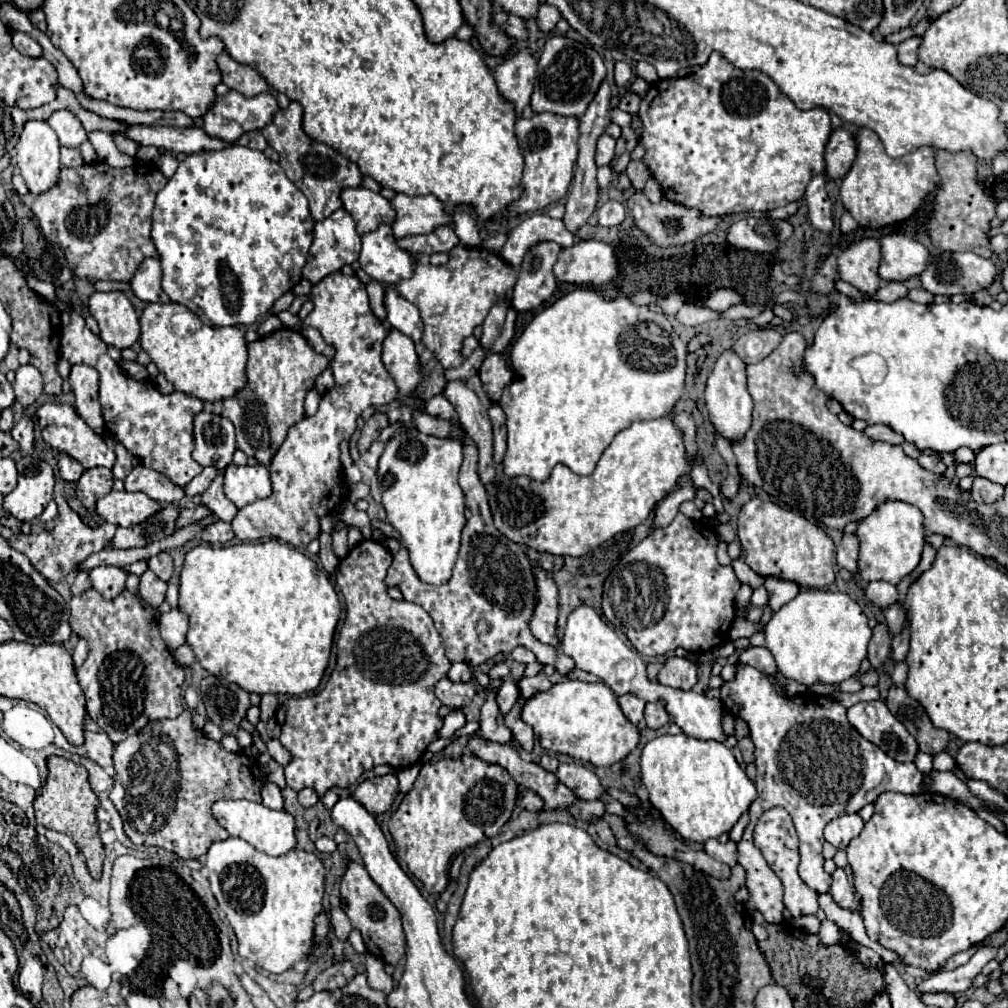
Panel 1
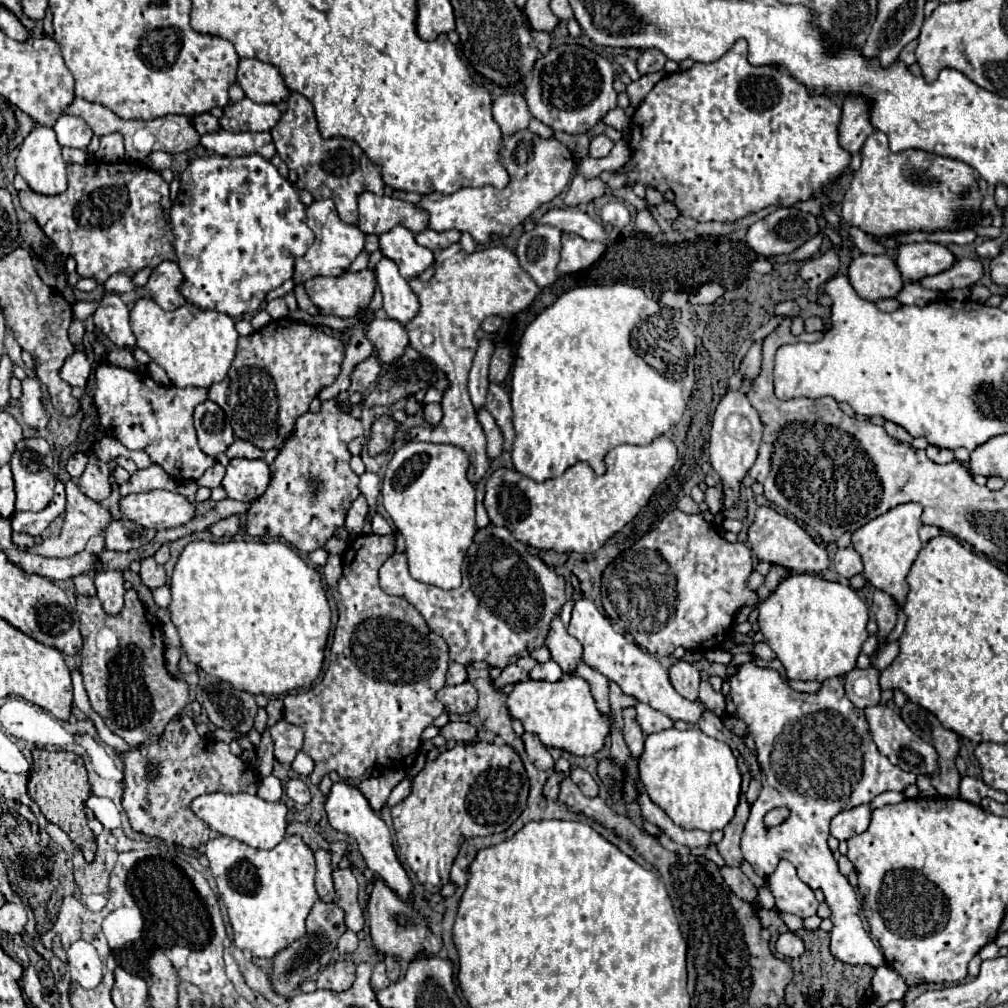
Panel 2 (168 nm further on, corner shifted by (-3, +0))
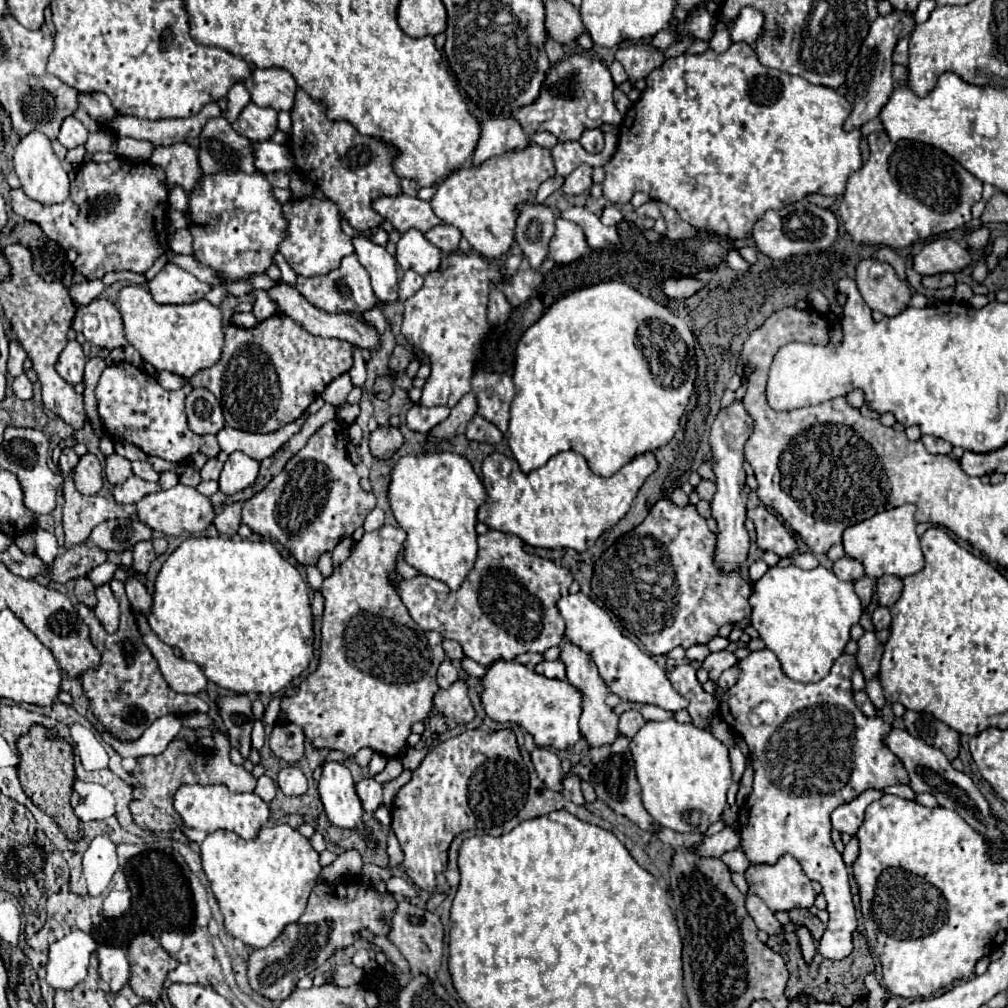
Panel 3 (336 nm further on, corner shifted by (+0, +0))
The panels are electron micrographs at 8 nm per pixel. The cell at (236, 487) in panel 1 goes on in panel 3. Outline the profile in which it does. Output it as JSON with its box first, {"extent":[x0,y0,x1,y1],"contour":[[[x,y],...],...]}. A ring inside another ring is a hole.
{"extent":[219,451,259,495],"contour":[[[235,451],[227,457],[221,477],[219,477],[219,489],[225,495],[233,495],[245,487],[249,487],[259,473],[259,461],[251,459],[249,455]]]}

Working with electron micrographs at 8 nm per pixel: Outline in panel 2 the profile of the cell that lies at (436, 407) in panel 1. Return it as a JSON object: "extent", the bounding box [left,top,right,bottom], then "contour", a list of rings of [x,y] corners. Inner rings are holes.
{"extent":[424,403,444,425],"contour":[[[440,403],[424,405],[424,419],[426,419],[426,423],[438,425],[442,421],[442,417],[444,417],[444,413],[442,413],[442,405]]]}

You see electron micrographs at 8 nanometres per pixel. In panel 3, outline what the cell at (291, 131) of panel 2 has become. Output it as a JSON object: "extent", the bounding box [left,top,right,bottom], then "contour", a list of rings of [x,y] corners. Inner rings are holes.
{"extent":[287,89,401,231],"contour":[[[303,89],[297,91],[291,119],[293,119],[293,131],[287,139],[287,145],[293,151],[295,169],[299,173],[303,173],[305,177],[309,177],[315,183],[315,187],[319,187],[333,203],[337,203],[339,213],[349,221],[349,225],[353,229],[357,229],[357,231],[377,229],[385,221],[385,217],[381,217],[373,209],[373,201],[383,195],[401,195],[401,181],[399,181],[397,173],[393,171],[393,159],[399,155],[399,151],[393,145],[385,143],[383,139],[361,135],[349,121],[331,121],[327,117],[325,105],[321,101],[309,97]]]}

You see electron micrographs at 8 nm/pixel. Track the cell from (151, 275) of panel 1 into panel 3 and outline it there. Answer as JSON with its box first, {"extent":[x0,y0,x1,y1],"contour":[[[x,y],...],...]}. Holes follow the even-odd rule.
{"extent":[149,263,211,303],"contour":[[[167,263],[151,281],[149,291],[157,303],[195,303],[205,297],[205,293],[211,289],[209,283],[199,281],[189,271],[181,269],[175,263]]]}

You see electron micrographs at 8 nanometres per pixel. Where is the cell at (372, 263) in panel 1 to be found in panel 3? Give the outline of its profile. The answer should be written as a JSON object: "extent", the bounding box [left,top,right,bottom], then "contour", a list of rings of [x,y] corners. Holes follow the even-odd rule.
{"extent":[395,229,443,275],"contour":[[[409,229],[407,233],[403,233],[397,243],[395,259],[405,271],[413,269],[419,275],[433,273],[439,269],[441,257],[443,257],[443,251],[435,247],[431,241],[427,241],[427,237],[417,229]]]}

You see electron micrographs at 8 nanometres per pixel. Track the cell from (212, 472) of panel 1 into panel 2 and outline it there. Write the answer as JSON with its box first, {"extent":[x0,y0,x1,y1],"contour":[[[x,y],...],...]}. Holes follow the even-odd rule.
{"extent":[196,463,224,489],"contour":[[[216,463],[216,465],[210,467],[196,483],[198,483],[198,487],[214,489],[214,487],[218,487],[218,485],[222,483],[222,479],[224,479],[224,467],[222,467],[220,463]]]}

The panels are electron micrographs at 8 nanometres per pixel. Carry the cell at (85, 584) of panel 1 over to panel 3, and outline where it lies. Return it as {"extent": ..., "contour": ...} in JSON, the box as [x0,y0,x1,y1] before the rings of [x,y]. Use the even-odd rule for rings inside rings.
{"extent":[75,577,97,607],"contour":[[[79,577],[75,581],[75,597],[87,605],[87,607],[95,607],[97,605],[97,597],[95,597],[95,585],[87,579],[87,577]]]}

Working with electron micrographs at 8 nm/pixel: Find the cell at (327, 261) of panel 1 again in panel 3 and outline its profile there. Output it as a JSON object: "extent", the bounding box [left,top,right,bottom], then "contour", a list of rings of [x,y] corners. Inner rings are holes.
{"extent":[279,197,353,277],"contour":[[[317,197],[291,199],[281,207],[281,213],[287,221],[287,229],[283,241],[279,243],[279,253],[287,259],[287,263],[293,267],[297,275],[303,277],[327,275],[329,271],[341,265],[341,259],[345,255],[353,253],[351,237],[343,233],[339,209],[333,201],[317,199]]]}

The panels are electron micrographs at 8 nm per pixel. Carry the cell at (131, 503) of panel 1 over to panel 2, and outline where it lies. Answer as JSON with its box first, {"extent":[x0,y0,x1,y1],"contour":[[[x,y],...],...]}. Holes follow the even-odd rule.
{"extent":[120,491,194,531],"contour":[[[148,491],[122,497],[120,513],[132,523],[160,531],[188,523],[194,515],[194,507],[178,493]]]}

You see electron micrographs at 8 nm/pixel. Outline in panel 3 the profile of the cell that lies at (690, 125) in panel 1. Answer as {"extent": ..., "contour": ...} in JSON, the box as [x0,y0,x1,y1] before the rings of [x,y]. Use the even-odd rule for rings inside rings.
{"extent":[603,41,863,239],"contour":[[[745,41],[733,43],[725,53],[715,53],[713,49],[707,49],[701,55],[679,55],[679,57],[671,57],[665,59],[665,63],[657,69],[653,69],[647,75],[647,89],[643,91],[641,99],[625,113],[623,123],[619,125],[619,143],[617,143],[617,151],[615,155],[603,165],[605,169],[605,181],[603,181],[603,197],[609,199],[615,205],[623,205],[629,203],[633,193],[643,191],[647,193],[651,199],[657,199],[661,203],[667,203],[669,207],[673,207],[679,217],[683,221],[687,221],[689,225],[697,227],[699,231],[711,231],[717,235],[725,235],[731,239],[747,239],[751,237],[753,225],[763,217],[765,211],[769,209],[781,209],[789,203],[801,201],[807,195],[819,193],[819,195],[843,195],[845,193],[845,183],[847,177],[857,171],[863,165],[861,159],[861,129],[855,127],[851,131],[843,129],[845,119],[851,115],[853,105],[839,95],[835,89],[825,87],[825,85],[813,85],[805,79],[801,79],[799,75],[789,75],[777,69],[769,69],[765,65],[759,63],[755,51],[751,45],[747,45]]]}

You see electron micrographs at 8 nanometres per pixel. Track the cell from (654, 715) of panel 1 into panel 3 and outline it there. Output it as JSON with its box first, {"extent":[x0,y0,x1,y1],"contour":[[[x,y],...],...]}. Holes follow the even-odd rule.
{"extent":[619,709,645,737],"contour":[[[631,709],[631,711],[625,711],[621,717],[619,717],[619,733],[625,735],[625,737],[633,737],[641,727],[645,725],[645,719],[639,711]]]}

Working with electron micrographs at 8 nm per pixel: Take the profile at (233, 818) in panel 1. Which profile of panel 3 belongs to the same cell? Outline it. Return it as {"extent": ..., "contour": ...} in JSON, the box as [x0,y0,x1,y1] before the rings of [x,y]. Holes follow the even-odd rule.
{"extent":[173,785,269,839],"contour":[[[181,785],[173,797],[173,807],[181,815],[185,827],[205,833],[217,829],[235,831],[243,839],[253,839],[269,819],[269,805],[255,793],[231,793],[225,785]]]}

